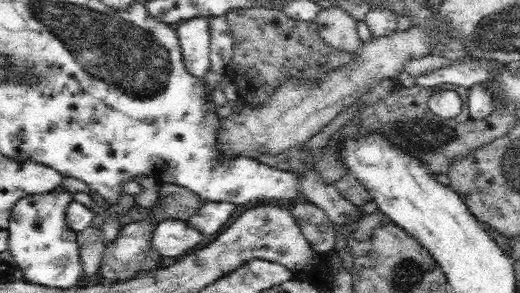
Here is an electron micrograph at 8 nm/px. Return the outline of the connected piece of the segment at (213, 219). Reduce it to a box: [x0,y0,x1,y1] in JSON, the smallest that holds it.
[189,201,237,236]

